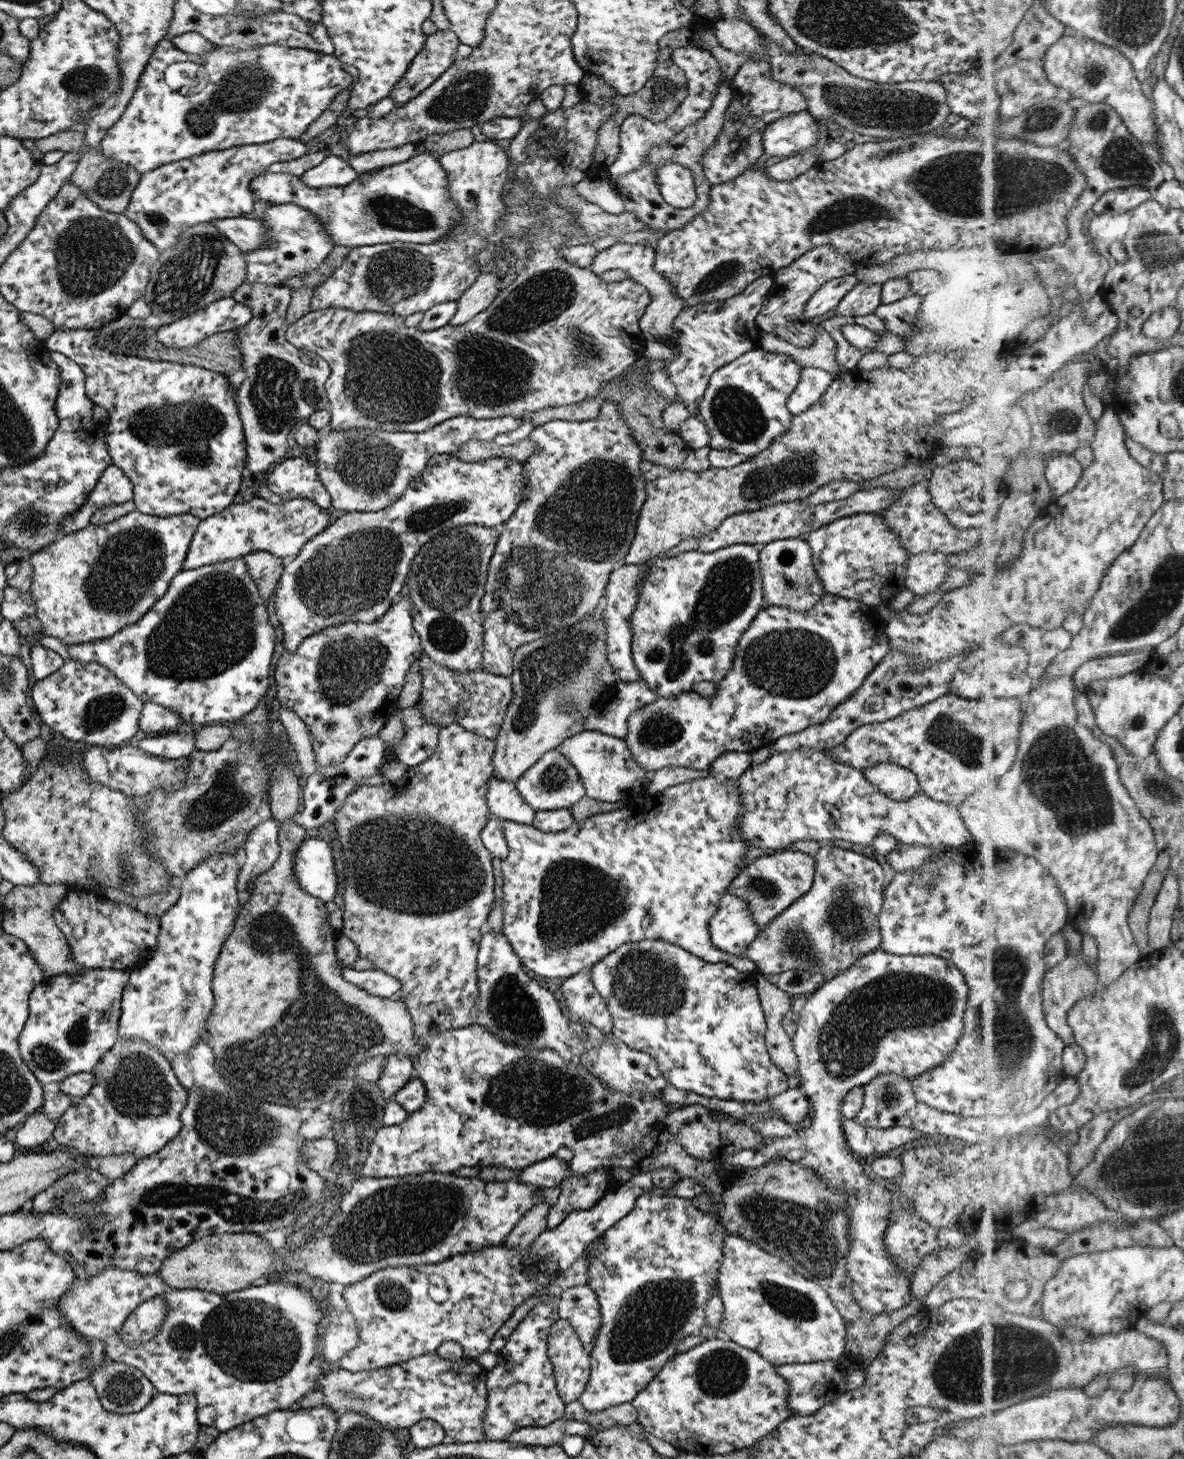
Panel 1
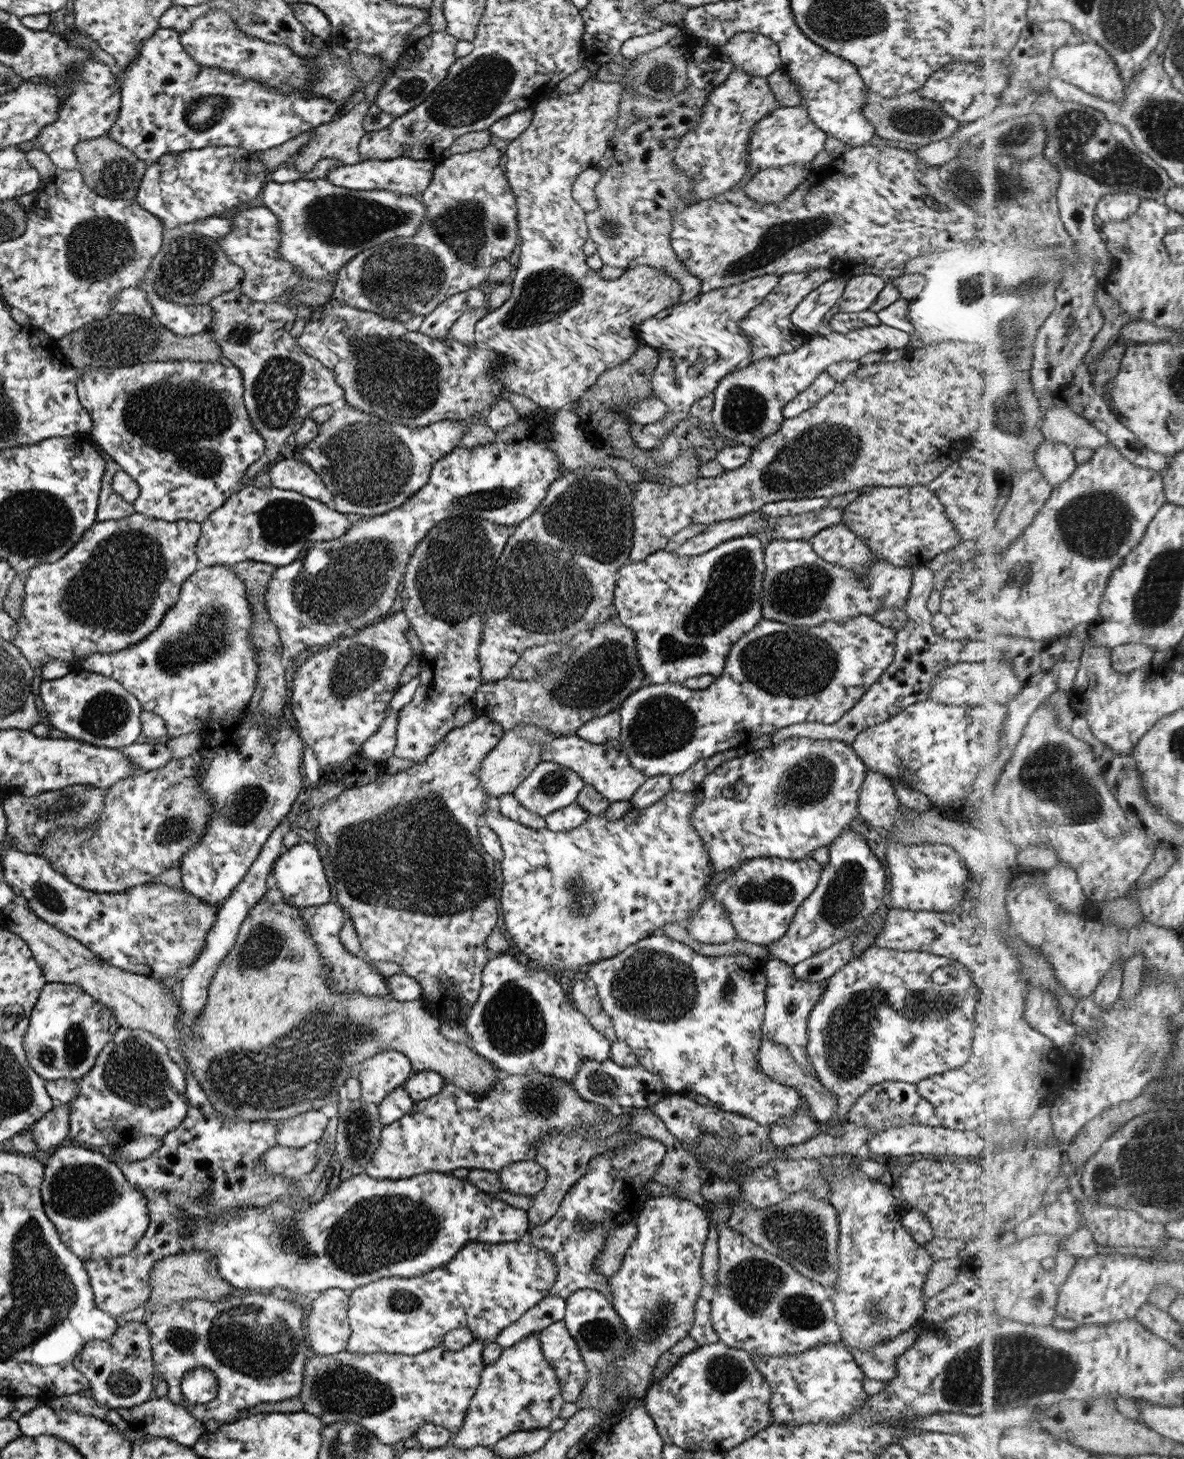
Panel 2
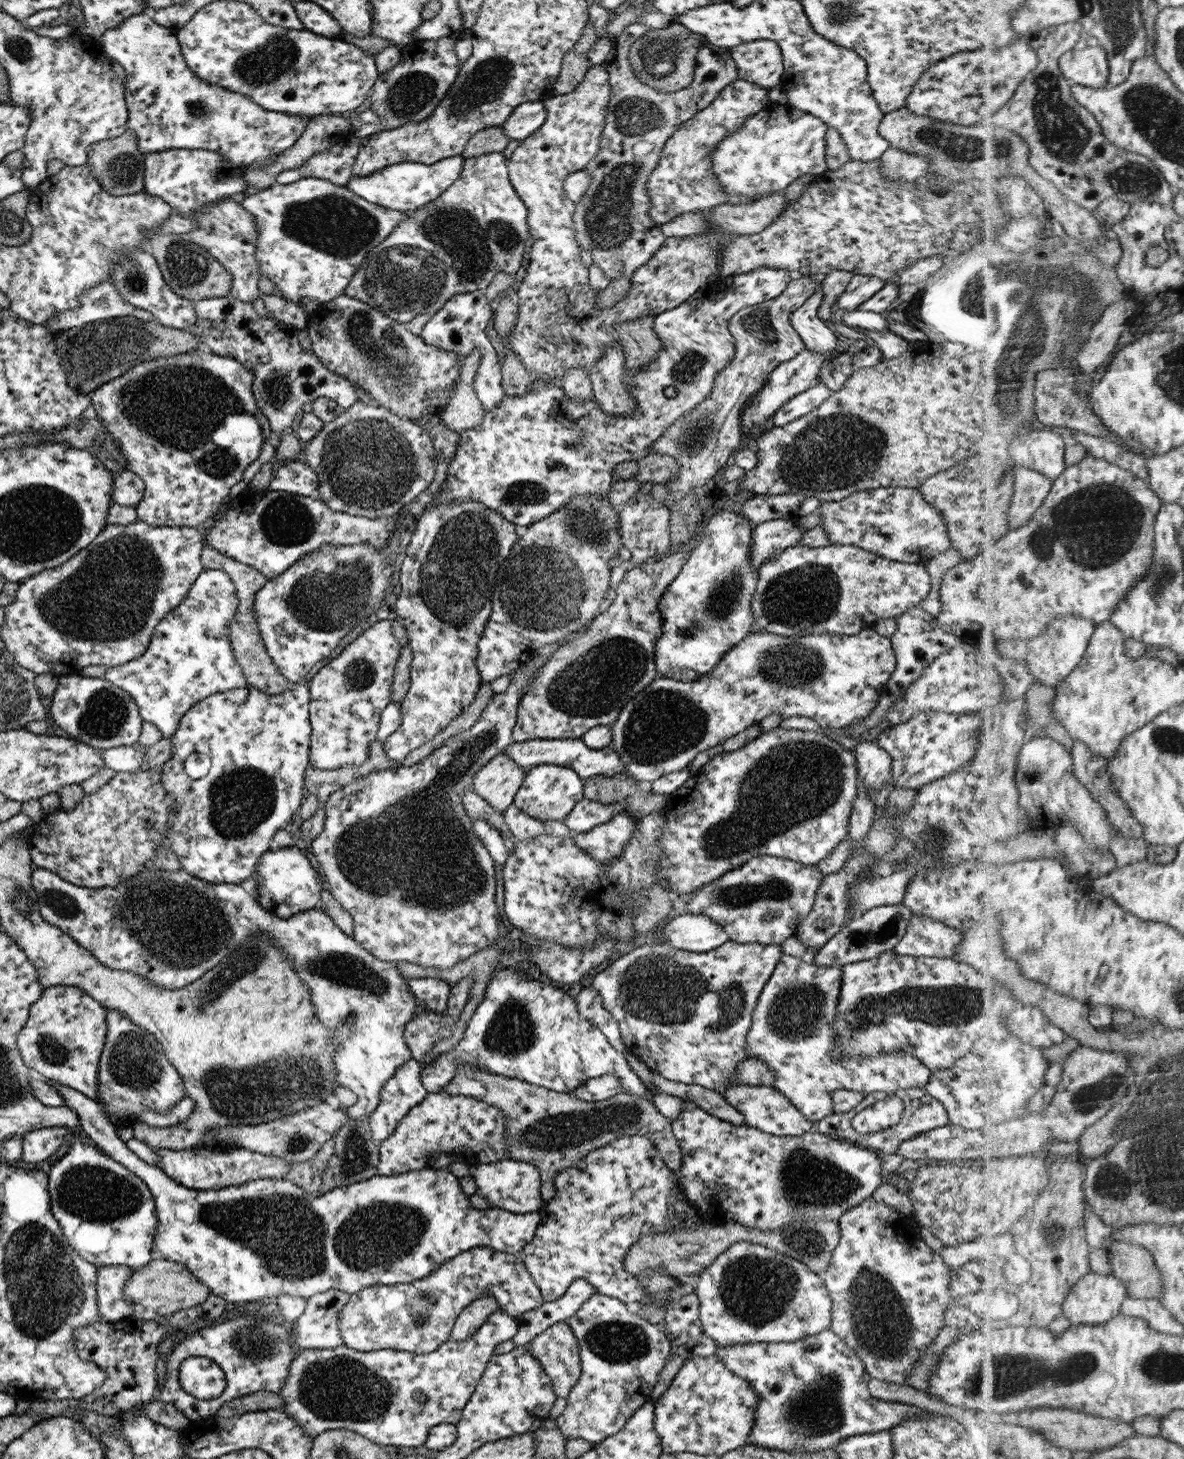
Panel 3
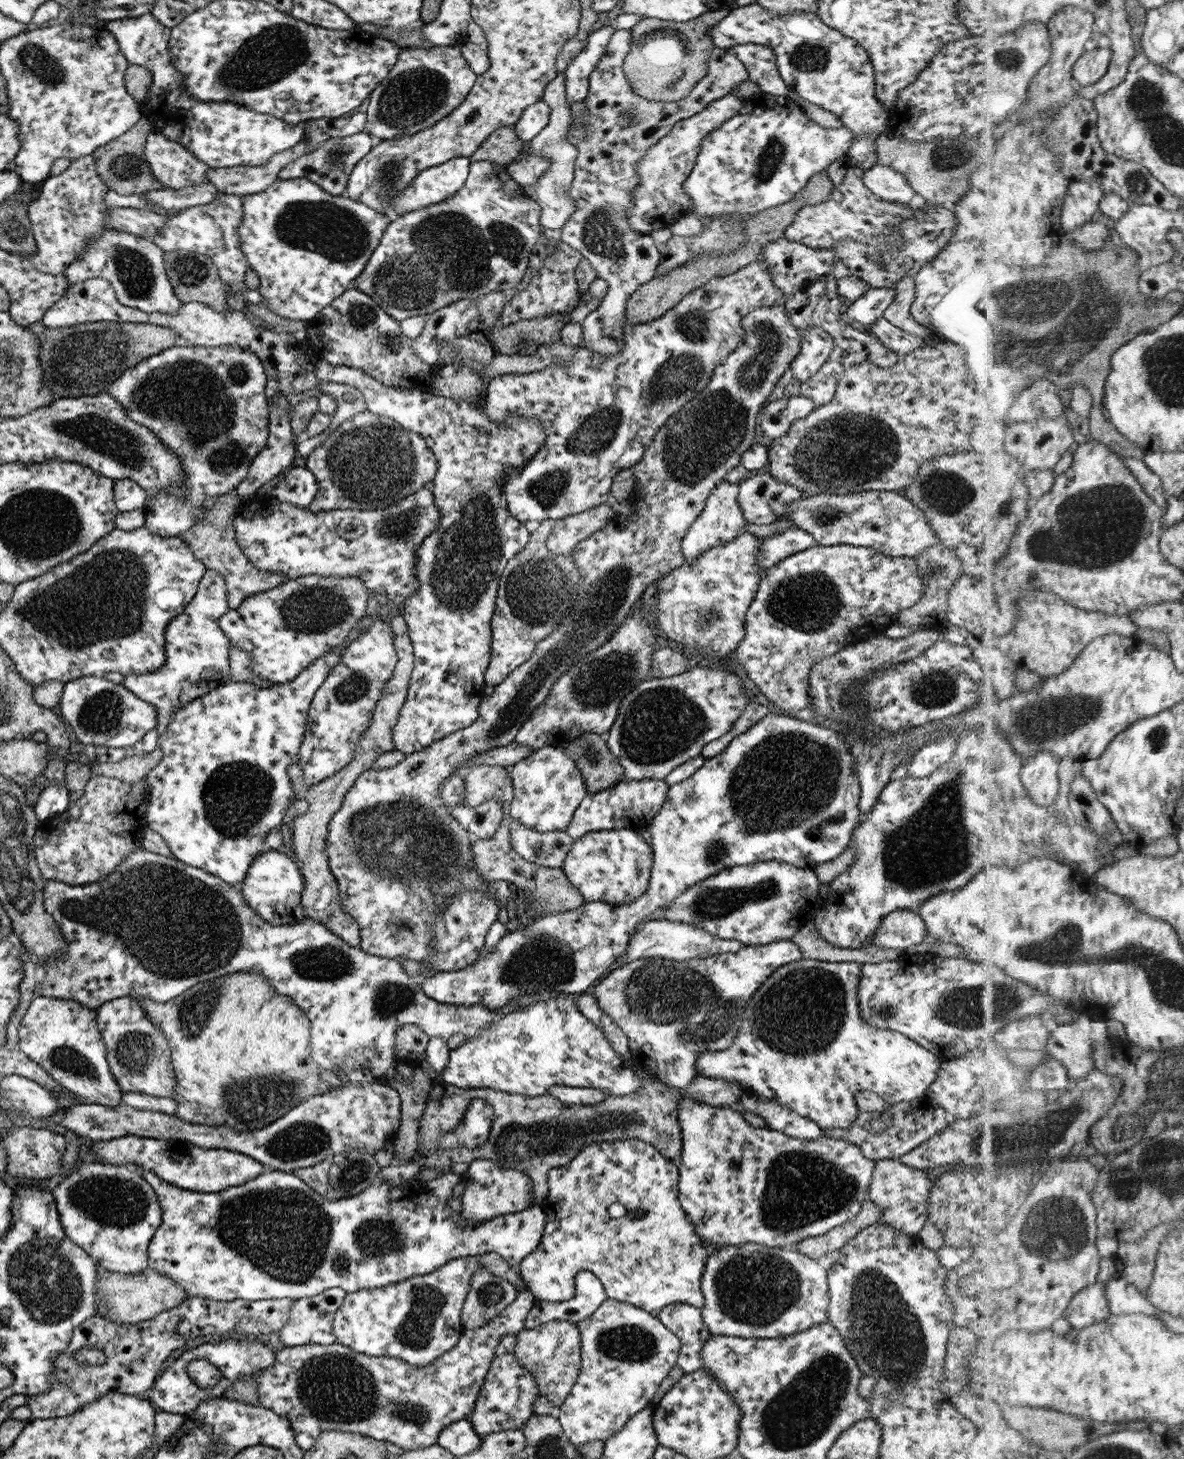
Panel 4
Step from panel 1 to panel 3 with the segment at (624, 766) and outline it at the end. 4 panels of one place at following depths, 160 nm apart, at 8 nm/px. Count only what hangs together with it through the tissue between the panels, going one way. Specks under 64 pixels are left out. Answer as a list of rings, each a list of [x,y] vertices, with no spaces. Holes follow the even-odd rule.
[[[535,739],[511,743],[503,750],[503,754],[507,754],[511,762],[517,763],[517,766],[524,769],[535,767],[537,764],[556,764],[573,770],[573,772],[582,780],[594,775],[613,777],[613,775],[625,774],[623,763],[619,761],[617,754],[615,754],[609,746],[600,750],[592,750],[583,745],[583,742],[580,739]]]

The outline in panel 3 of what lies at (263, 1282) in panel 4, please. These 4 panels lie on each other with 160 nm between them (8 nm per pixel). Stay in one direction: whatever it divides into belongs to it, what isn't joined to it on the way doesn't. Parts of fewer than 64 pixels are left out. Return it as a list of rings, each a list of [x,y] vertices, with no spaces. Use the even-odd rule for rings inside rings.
[[[44,1079],[44,1081],[55,1088],[63,1097],[64,1108],[71,1108],[75,1111],[79,1120],[79,1130],[83,1130],[83,1133],[89,1136],[95,1146],[107,1157],[122,1164],[129,1172],[135,1174],[137,1178],[140,1178],[146,1184],[148,1191],[153,1197],[154,1209],[157,1217],[156,1232],[152,1243],[154,1257],[171,1260],[171,1262],[177,1264],[183,1264],[183,1266],[187,1267],[188,1271],[196,1278],[195,1280],[197,1280],[199,1284],[203,1284],[203,1286],[209,1290],[210,1295],[217,1296],[225,1302],[234,1303],[238,1307],[251,1301],[260,1301],[262,1298],[279,1298],[281,1295],[307,1300],[311,1296],[326,1292],[330,1289],[345,1292],[349,1296],[365,1288],[379,1285],[391,1286],[393,1284],[406,1284],[413,1280],[420,1280],[420,1278],[427,1276],[441,1264],[451,1260],[453,1256],[471,1250],[471,1248],[485,1247],[507,1254],[519,1253],[526,1248],[528,1242],[532,1240],[537,1224],[539,1224],[540,1216],[538,1211],[514,1213],[503,1210],[502,1208],[488,1207],[483,1210],[471,1207],[471,1205],[469,1205],[468,1196],[463,1194],[461,1187],[458,1185],[458,1179],[445,1168],[421,1169],[393,1176],[371,1176],[371,1178],[367,1178],[367,1180],[363,1180],[363,1182],[349,1184],[349,1186],[345,1186],[345,1188],[335,1188],[335,1190],[331,1190],[331,1192],[325,1192],[323,1196],[313,1196],[313,1198],[307,1198],[307,1196],[305,1196],[305,1198],[301,1198],[301,1200],[299,1200],[299,1188],[293,1186],[289,1180],[283,1180],[283,1178],[263,1178],[240,1185],[209,1190],[196,1191],[185,1188],[183,1185],[177,1184],[172,1178],[169,1178],[159,1167],[151,1166],[143,1162],[143,1160],[139,1160],[138,1156],[131,1153],[125,1146],[125,1143],[118,1137],[113,1122],[108,1119],[108,1116],[103,1111],[103,1107],[99,1102],[95,1102],[95,1100],[87,1098],[84,1094],[59,1083],[55,1083],[52,1080]]]

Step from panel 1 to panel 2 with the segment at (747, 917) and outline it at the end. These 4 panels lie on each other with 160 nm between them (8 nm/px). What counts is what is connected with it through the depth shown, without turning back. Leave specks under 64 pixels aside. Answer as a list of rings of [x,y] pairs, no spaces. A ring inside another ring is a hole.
[[[705,899],[683,927],[693,940],[703,944],[723,944],[736,938],[728,912],[714,900]]]

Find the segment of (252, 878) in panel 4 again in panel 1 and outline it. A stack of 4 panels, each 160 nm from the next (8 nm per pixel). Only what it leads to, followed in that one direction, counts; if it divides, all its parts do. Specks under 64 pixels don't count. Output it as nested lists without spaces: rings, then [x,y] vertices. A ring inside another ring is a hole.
[[[311,833],[295,851],[293,876],[299,888],[324,903],[337,892],[337,878],[333,867],[332,849],[322,837]]]

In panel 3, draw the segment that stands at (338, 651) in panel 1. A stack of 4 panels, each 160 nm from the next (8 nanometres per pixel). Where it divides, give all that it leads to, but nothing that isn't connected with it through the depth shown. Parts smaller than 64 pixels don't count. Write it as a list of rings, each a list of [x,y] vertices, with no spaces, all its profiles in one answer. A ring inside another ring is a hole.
[[[383,619],[363,629],[341,653],[321,666],[308,682],[308,719],[310,738],[308,767],[313,770],[334,770],[346,765],[360,766],[368,756],[368,747],[375,741],[380,714],[391,698],[394,666],[400,645],[391,633],[392,620]]]

